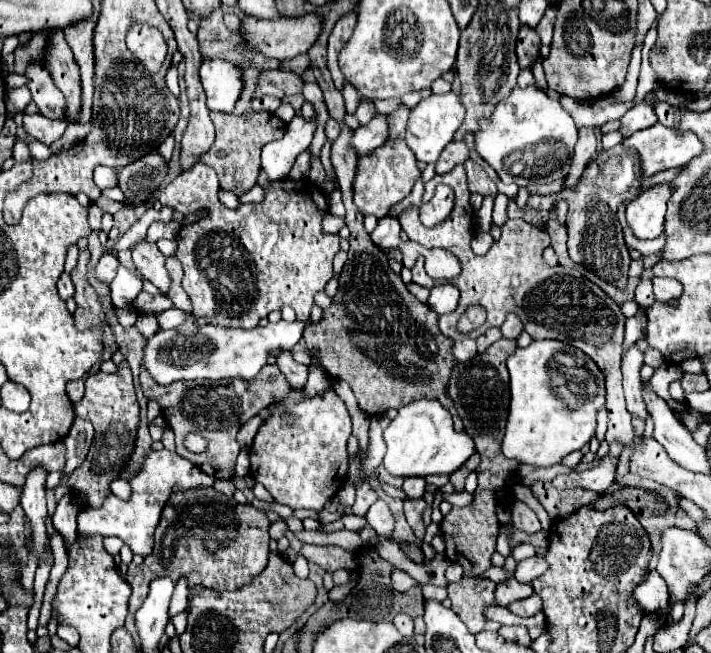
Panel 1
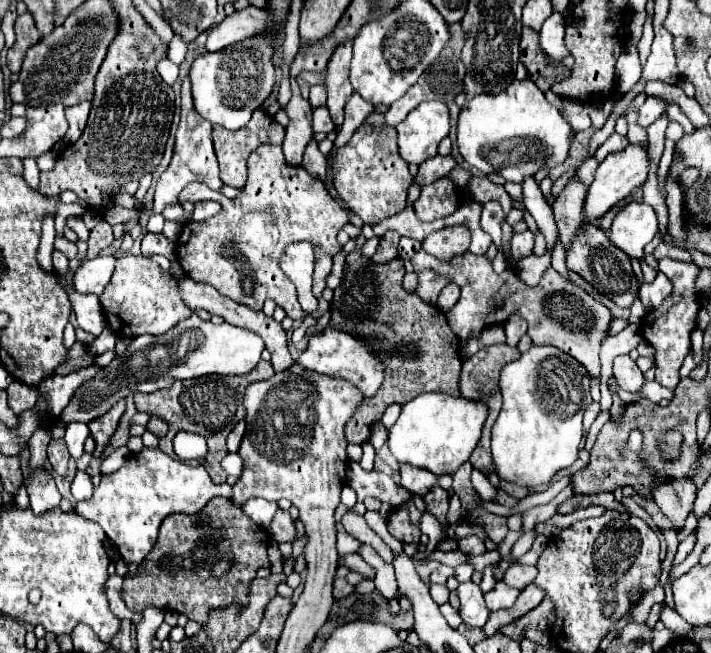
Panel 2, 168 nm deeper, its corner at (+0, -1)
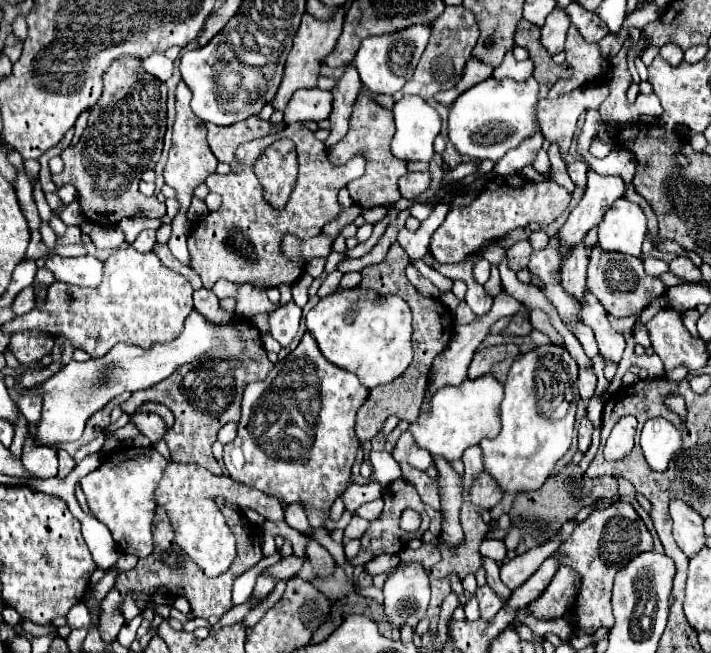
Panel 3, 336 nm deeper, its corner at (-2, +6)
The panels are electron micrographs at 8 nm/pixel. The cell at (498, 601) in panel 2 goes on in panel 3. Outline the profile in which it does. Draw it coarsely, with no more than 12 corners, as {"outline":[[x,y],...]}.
{"outline":[[485,585],[475,591],[481,619],[489,621],[501,599]]}

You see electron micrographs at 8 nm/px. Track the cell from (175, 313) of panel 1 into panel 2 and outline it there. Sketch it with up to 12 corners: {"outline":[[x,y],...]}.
{"outline":[[117,258],[99,300],[113,332],[165,334],[191,312],[149,258]]}

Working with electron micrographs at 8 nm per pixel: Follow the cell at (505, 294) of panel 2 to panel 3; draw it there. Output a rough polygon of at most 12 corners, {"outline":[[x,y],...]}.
{"outline":[[539,309],[531,311],[531,323],[555,343],[563,345],[561,337],[551,327],[549,317]]}

